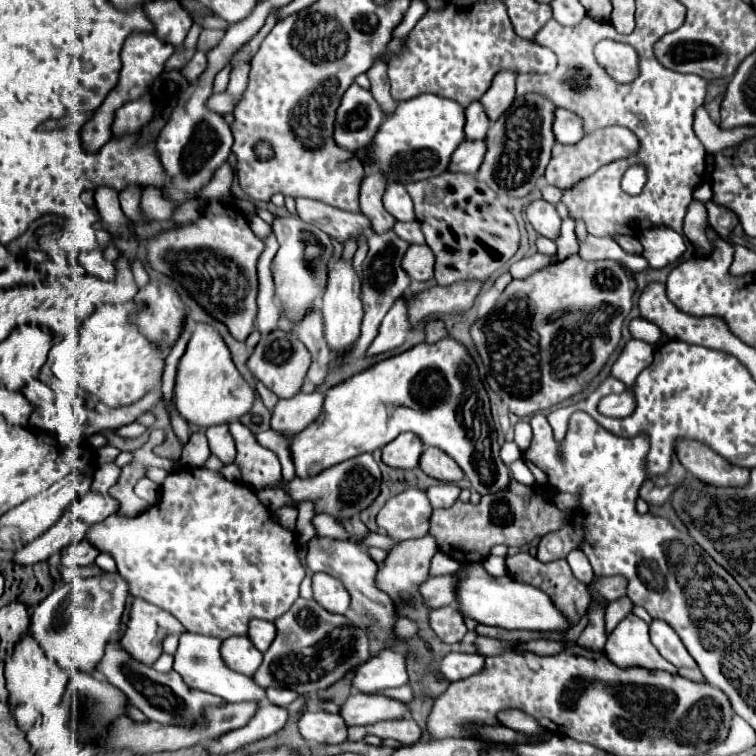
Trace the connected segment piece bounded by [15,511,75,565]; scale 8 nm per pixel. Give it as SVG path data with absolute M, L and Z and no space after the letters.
M65 511L63 517L53 527L49 527L49 531L45 531L45 535L39 535L37 539L33 539L33 543L21 547L21 551L15 553L15 561L23 565L33 565L37 561L51 557L53 553L59 553L63 547L71 543L69 525L73 521L75 517L69 511Z

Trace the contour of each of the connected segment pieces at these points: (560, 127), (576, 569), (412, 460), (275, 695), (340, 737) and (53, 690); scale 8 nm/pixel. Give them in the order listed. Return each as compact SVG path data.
M557 109L555 111L553 131L555 131L555 137L559 143L577 143L585 135L581 117L569 109Z
M577 549L575 551L571 551L566 557L566 560L569 563L573 574L579 581L585 584L589 584L592 581L594 573L582 550Z
M401 433L389 445L383 447L383 463L397 469L413 469L419 465L419 457L425 445L413 433Z
M267 689L267 699L269 703L277 705L277 707L287 707L291 701L297 699L297 693L295 691L289 691L289 689Z
M307 711L299 719L299 733L311 743L343 743L347 739L347 725L339 715L325 711Z
M25 633L9 651L9 657L5 661L5 679L7 679L7 691L9 691L9 705L33 701L39 707L43 705L55 707L61 701L69 675L43 653L43 649L31 637L31 633Z

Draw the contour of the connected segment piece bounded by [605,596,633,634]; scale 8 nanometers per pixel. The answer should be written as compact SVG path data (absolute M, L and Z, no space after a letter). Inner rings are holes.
M622 597L617 601L610 602L605 612L606 633L610 634L623 617L631 613L632 601L627 597Z

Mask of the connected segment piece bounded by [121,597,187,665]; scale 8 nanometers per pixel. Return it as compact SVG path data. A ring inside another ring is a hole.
M135 599L129 611L129 621L121 645L145 665L153 665L163 653L163 639L171 633L185 633L187 629L169 613L143 599Z

